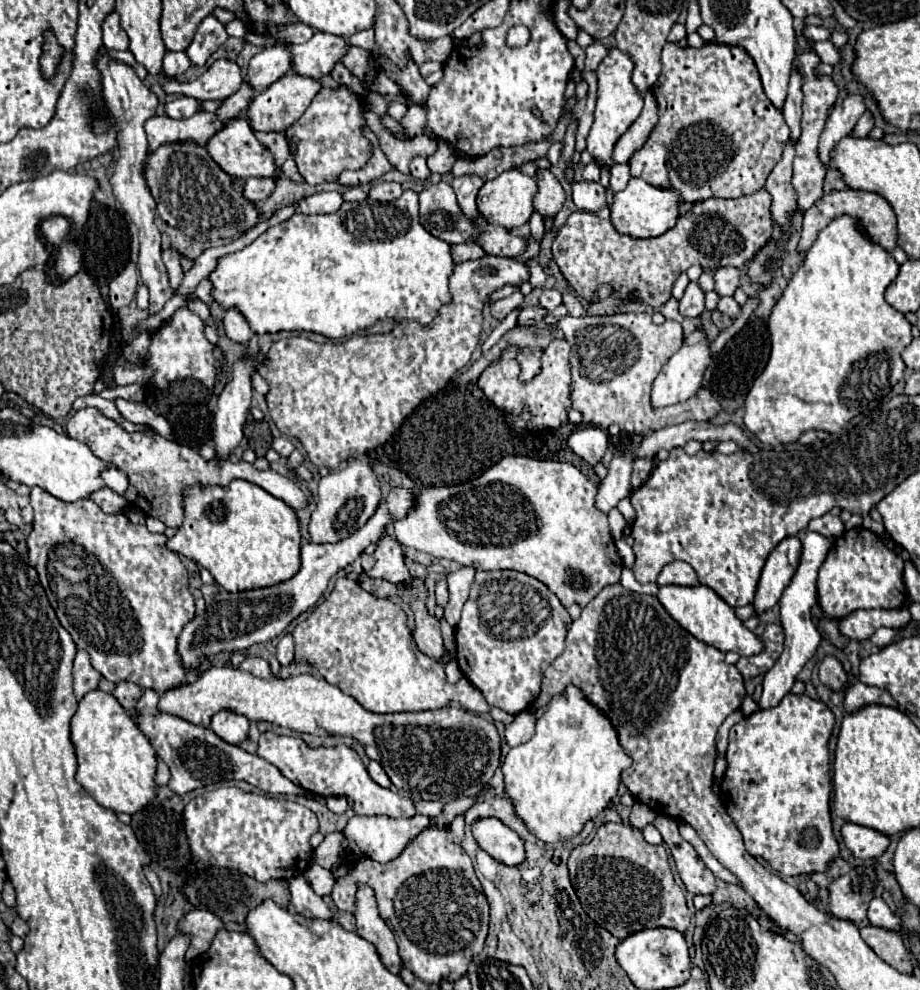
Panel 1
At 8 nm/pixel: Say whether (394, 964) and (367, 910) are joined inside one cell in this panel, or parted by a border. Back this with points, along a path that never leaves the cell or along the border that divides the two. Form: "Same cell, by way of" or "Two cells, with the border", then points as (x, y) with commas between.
Same cell, by way of (383, 941)

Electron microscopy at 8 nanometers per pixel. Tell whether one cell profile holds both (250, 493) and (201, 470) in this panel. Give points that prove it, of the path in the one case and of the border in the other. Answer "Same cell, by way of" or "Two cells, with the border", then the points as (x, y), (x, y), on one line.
Two cells, with the border (185, 493), (189, 487), (195, 485), (226, 487), (230, 485), (232, 480), (242, 479), (252, 482), (252, 484), (257, 484), (266, 492), (278, 498)

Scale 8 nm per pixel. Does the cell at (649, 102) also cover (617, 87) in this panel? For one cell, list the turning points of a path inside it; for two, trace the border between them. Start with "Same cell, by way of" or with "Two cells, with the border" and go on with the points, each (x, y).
Two cells, with the border (615, 163), (612, 158), (614, 146), (642, 113), (643, 97)

